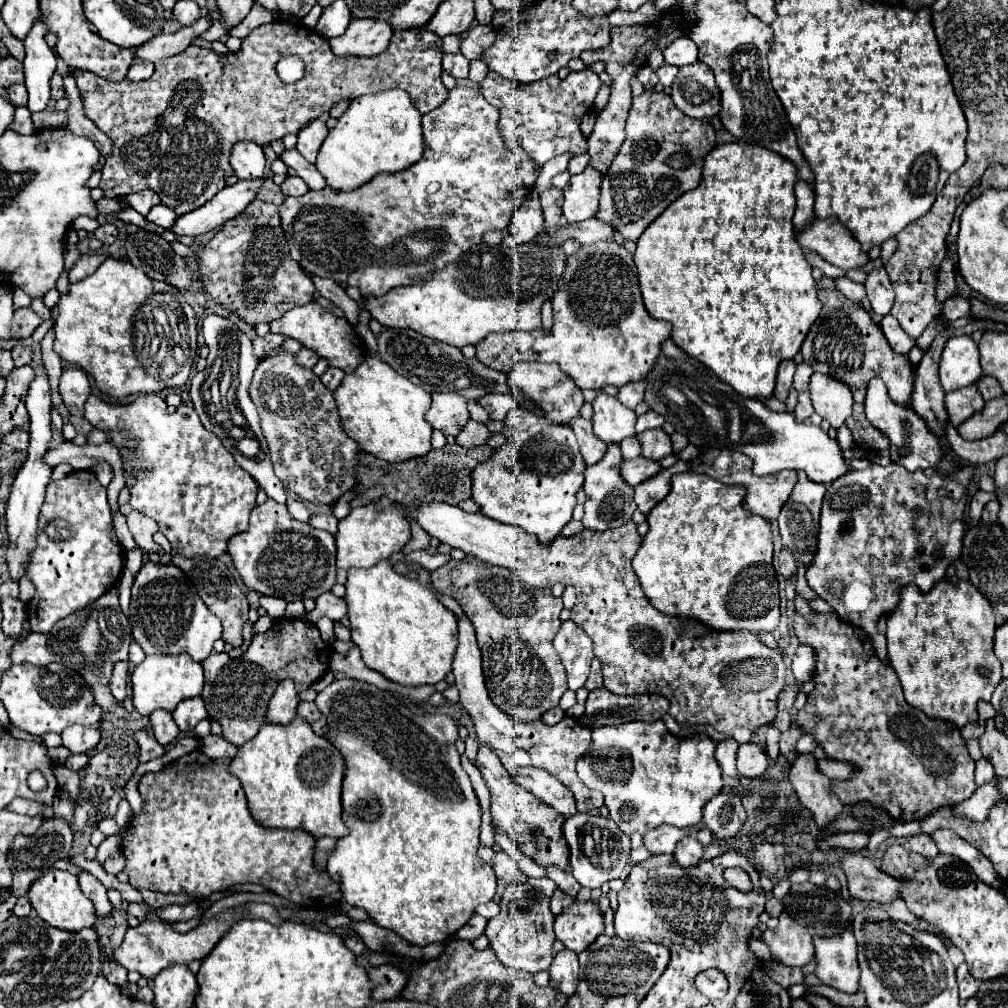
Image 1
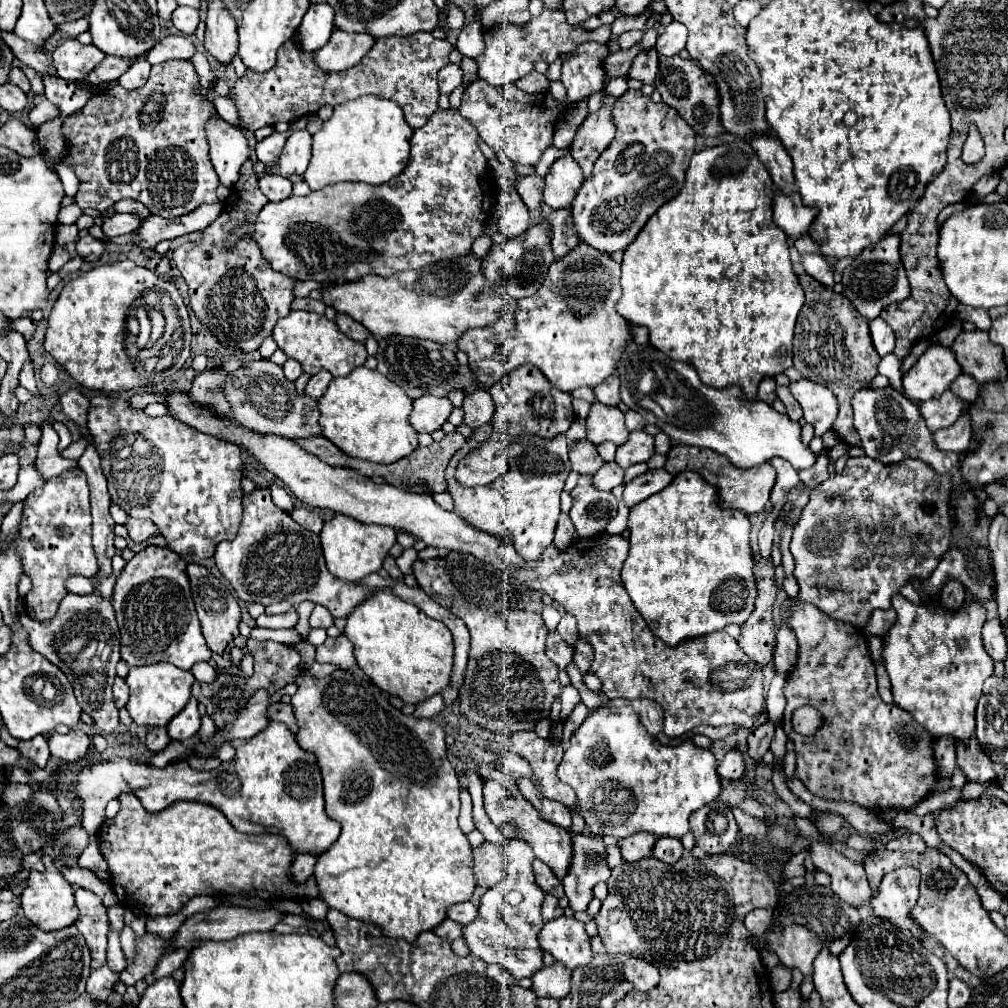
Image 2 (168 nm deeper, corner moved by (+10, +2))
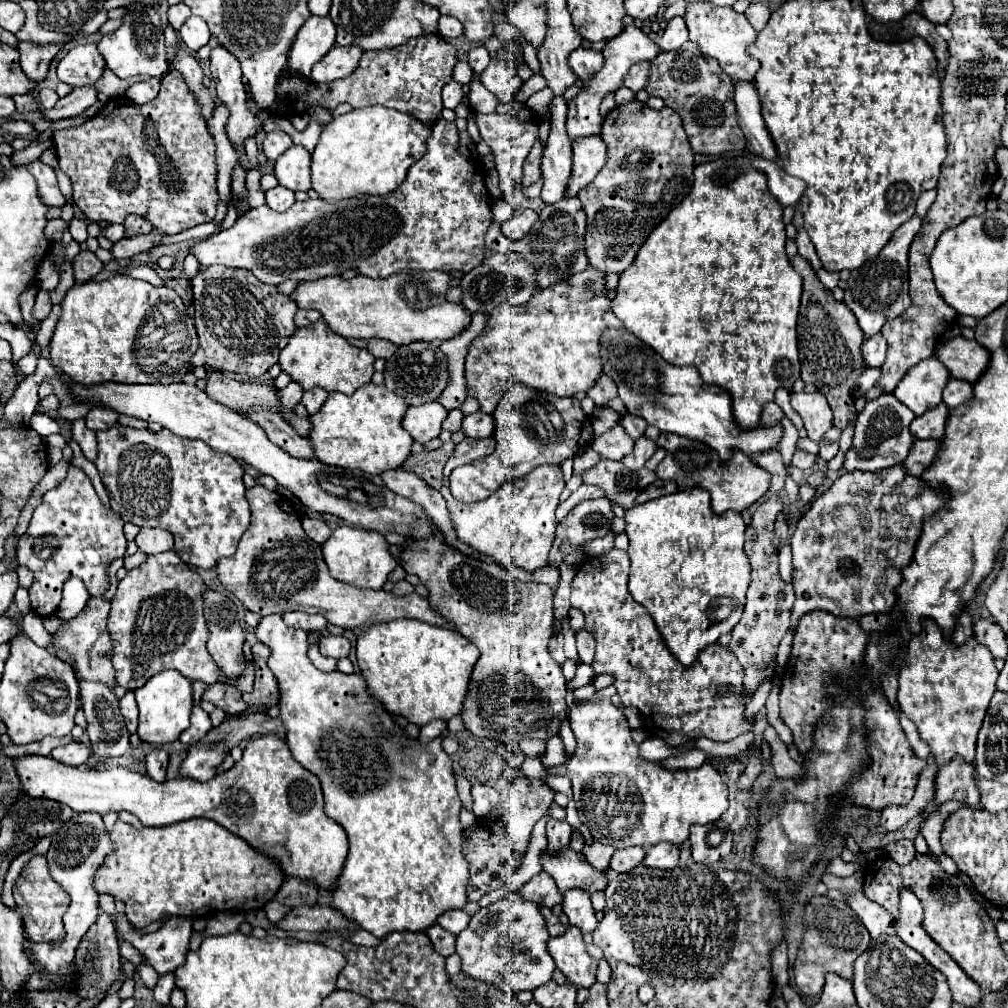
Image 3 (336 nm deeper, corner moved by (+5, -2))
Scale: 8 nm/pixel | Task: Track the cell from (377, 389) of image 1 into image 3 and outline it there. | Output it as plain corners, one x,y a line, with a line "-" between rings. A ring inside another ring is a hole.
365,384
361,388
357,388
351,396
343,394
343,392
329,392
329,398
325,400
325,404
321,406
321,410
317,414
311,416
311,444
315,446
315,454
317,460
325,462
325,464
333,464
333,466
341,466
341,468
359,468
367,474
381,474
385,470
391,468
399,468
411,454
411,446
413,446
413,438
411,434
401,426
403,416
407,412
407,402
393,394
391,390
385,388
385,384

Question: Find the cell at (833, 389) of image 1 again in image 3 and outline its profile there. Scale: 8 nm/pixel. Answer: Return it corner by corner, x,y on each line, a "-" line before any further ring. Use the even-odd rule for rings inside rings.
821,392
793,394
791,406
803,418
805,430
813,442
821,442
823,434
833,426
833,412
827,398

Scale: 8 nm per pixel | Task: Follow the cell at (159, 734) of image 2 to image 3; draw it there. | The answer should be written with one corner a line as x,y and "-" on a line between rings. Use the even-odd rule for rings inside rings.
155,748
147,754
145,764
147,764
147,774
159,782
165,780
165,770
167,770
167,762
169,762
169,754
161,748

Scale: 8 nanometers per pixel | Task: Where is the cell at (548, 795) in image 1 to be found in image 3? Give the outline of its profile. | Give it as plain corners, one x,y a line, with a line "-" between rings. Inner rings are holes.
549,818
547,820
547,838
549,838
549,850
563,850
563,846
569,846
573,828
567,820

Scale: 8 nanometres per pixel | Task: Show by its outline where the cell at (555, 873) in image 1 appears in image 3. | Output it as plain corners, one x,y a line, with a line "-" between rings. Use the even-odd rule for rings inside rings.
539,872
535,874
523,888
521,888
521,896
537,902
537,904
545,904
545,906
555,906
563,902
561,892
555,886
555,880
551,874
547,872

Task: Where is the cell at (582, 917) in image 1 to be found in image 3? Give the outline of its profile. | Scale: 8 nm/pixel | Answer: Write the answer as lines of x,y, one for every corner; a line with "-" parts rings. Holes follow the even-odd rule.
569,926
563,936
549,940
549,954
555,960
555,966
567,976
569,984
591,986
595,982
597,960
587,954
583,934
579,928

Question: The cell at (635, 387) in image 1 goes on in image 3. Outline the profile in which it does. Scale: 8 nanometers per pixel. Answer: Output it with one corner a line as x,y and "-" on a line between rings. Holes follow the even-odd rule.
603,374
603,376
599,378
599,382
587,392
587,396
589,396
595,404
605,406
605,404
609,404
609,400
613,400
613,398
617,396
617,386
615,386
613,378
609,378
607,374

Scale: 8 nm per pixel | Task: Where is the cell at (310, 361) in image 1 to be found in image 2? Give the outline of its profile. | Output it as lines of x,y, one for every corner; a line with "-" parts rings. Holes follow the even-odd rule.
288,360
288,362
284,364
284,376
286,376
286,380
294,382
300,374
302,374
302,366
300,366
296,360

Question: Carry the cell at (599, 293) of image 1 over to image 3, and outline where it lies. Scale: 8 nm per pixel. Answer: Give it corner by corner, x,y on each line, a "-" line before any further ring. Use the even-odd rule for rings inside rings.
587,266
583,272
565,278
547,290
539,290
535,298
527,304
511,306
503,304
489,312
485,330
469,346
465,358
465,378
469,396
475,396
483,412
493,412
499,398
515,384
523,382
535,390
545,390
555,396
575,396
577,392
587,392
603,374
601,366
601,334
607,330
603,314
611,310
611,298
607,296
605,274
593,266

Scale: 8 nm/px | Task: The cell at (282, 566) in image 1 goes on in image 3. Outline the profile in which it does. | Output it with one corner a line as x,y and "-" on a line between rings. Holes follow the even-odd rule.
257,484
255,488
247,490
247,500
251,506
251,526
241,536
237,552
217,562
217,576
221,584
233,592
247,610
261,616
283,614
287,610
321,614
329,620
329,624
341,626
345,630
355,630
367,622
375,624
409,616
457,632
453,622
433,610
427,598
419,596
417,592
395,596
387,590
359,588
335,580
323,560
321,546
303,532
301,516
287,496

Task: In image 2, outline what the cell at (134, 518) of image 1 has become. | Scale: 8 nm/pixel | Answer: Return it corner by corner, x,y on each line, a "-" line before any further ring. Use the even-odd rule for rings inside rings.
128,518
126,528
128,528
128,536
130,536
136,544
142,544
142,542
146,542
148,538
152,538
152,536
158,534
158,528
156,528
154,522
150,522
150,520

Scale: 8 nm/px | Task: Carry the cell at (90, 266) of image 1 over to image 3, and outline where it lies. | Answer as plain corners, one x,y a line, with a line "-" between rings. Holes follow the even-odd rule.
39,290
37,300
35,300
35,308
33,308
33,316
37,320
45,320
51,312
51,298
49,298
49,290

